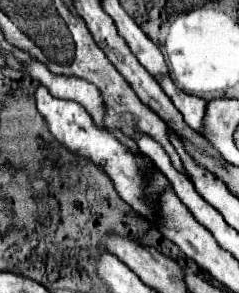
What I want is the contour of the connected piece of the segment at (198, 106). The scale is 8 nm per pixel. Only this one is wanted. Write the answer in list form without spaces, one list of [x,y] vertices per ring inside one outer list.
[[[167,75],[167,79],[163,79],[163,83],[159,83],[159,85],[163,87],[165,95],[169,95],[169,99],[175,103],[175,107],[177,107],[177,111],[183,115],[183,119],[187,119],[187,125],[189,125],[193,131],[199,131],[199,129],[201,129],[203,115],[205,115],[207,101],[183,93],[179,87],[175,87],[175,83],[169,79],[169,75]]]

